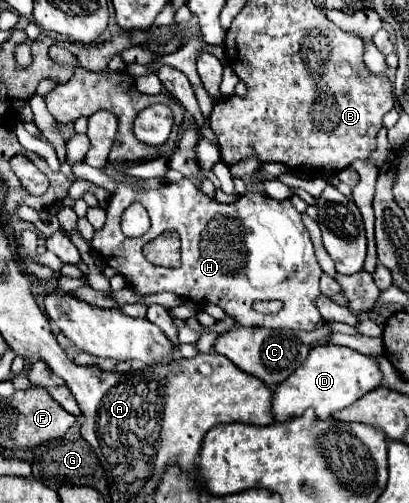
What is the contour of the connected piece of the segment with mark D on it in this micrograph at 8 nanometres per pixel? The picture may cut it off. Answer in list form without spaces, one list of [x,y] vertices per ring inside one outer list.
[[[323,345],[311,349],[307,361],[283,383],[273,389],[273,417],[277,423],[289,421],[313,407],[321,419],[329,419],[333,413],[349,407],[365,393],[381,385],[383,373],[375,359],[339,345]]]

